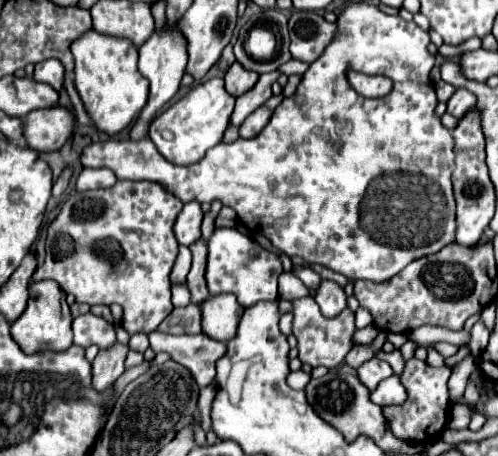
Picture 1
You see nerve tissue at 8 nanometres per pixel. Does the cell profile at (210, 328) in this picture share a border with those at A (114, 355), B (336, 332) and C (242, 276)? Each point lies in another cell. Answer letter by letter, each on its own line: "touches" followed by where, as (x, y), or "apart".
A: apart
B: apart
C: touches (231, 293)

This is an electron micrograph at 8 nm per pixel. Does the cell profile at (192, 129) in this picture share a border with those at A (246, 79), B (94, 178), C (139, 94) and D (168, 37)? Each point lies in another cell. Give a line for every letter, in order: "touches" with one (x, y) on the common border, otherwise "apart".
A: touches (225, 89)
B: apart
C: apart
D: touches (149, 127)

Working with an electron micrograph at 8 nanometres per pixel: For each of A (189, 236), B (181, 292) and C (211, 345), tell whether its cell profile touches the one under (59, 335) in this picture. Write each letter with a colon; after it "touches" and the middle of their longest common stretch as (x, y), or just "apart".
A: apart
B: apart
C: apart

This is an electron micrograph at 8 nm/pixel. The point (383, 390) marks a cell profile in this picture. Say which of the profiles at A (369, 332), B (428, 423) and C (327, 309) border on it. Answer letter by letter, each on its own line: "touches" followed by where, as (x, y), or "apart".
A: apart
B: touches (405, 398)
C: apart

